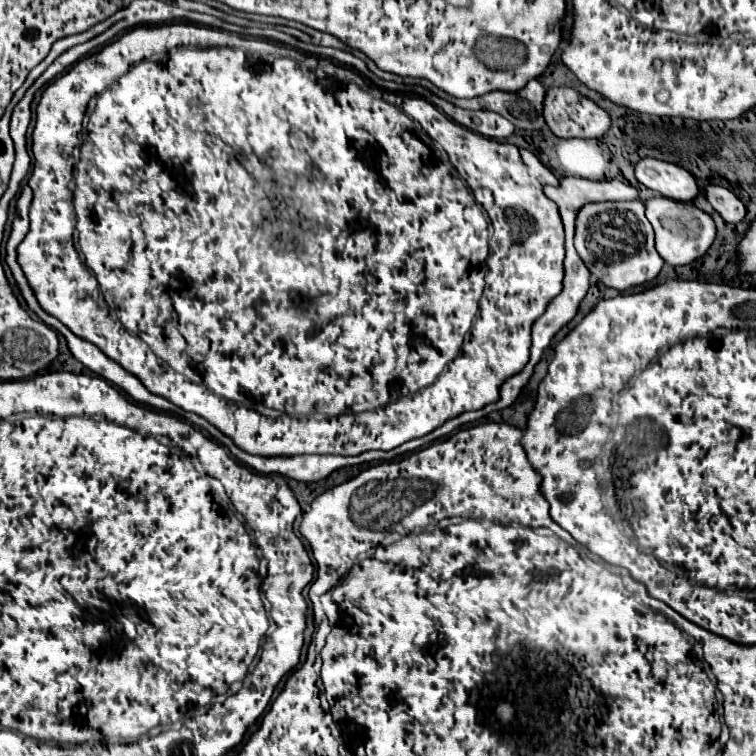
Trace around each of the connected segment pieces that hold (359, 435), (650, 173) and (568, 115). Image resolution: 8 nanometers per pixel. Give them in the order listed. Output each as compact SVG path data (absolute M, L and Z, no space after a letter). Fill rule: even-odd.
M164 23L160 24L160 26L140 26L140 28L132 30L132 32L126 32L122 38L110 42L100 52L90 54L90 56L78 60L68 72L64 72L60 78L56 78L42 92L42 98L40 98L40 102L36 106L36 124L34 124L34 132L32 132L32 156L34 156L34 164L32 164L32 172L30 172L30 178L28 178L28 186L34 192L34 200L32 200L32 206L30 206L29 211L30 229L28 234L26 234L26 238L18 244L16 252L18 252L20 268L24 270L24 276L26 276L28 284L32 286L38 304L48 314L58 318L64 326L68 326L78 338L92 342L110 360L118 362L124 370L134 374L152 394L158 394L158 396L174 402L176 406L180 406L180 408L184 408L188 412L204 416L212 426L216 426L240 450L244 450L248 454L258 454L258 456L298 456L298 454L358 456L358 454L368 452L368 450L392 450L392 448L396 448L396 446L400 446L400 444L404 444L408 440L420 438L420 436L436 430L446 420L456 418L462 412L480 410L482 406L486 406L490 402L496 402L500 398L500 386L512 374L518 374L528 364L528 358L530 358L530 328L532 328L534 320L544 314L548 302L554 296L558 296L560 290L562 290L562 278L564 278L564 266L562 266L562 262L564 262L564 228L562 228L556 204L550 202L548 198L544 198L544 192L542 192L542 188L546 184L556 184L558 178L532 152L528 152L524 148L518 148L514 144L502 144L502 142L496 142L492 138L486 138L486 136L474 134L470 130L464 130L464 126L452 122L448 116L444 116L440 110L436 110L424 98L398 96L398 94L390 94L390 98L386 98L386 100L384 98L374 98L370 92L360 88L356 82L346 80L344 76L340 76L340 74L344 74L342 68L344 66L334 64L332 60L326 60L326 58L320 58L320 56L312 56L312 54L304 54L300 50L280 43L268 42L265 39L242 38L238 34L230 34L230 32L214 30L214 28L202 28L202 26L193 23ZM96 94L98 94L96 106L88 114L88 126L86 126L86 132L82 136L84 114L86 114L88 102ZM74 146L80 147L80 159L78 162L75 161L74 152L72 152ZM444 148L448 148L450 152L446 154ZM73 179L76 182L76 190L74 192L68 186ZM484 214L490 218L490 224L492 224L492 230L494 230L494 234L492 234L492 268L490 268L490 280L492 282L484 282L484 278L488 276L488 256L490 256L488 222L486 222ZM96 280L100 282L100 290L132 290L132 282L138 282L138 296L132 294L130 298L126 298L122 302L114 302L116 306L110 306L104 298L100 298L100 290L96 286ZM154 322L162 330L154 332L150 336L148 328L154 326ZM264 408L270 408L270 410L266 410L264 416L262 416L260 410L264 410Z
M644 158L634 166L634 176L646 188L672 200L690 202L700 194L696 178L684 168L670 162Z
M548 88L544 120L558 138L600 138L610 128L610 116L574 88Z

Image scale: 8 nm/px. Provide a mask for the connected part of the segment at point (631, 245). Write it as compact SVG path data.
M640 200L590 202L582 206L576 216L574 246L590 274L616 290L628 290L654 280L664 266L664 260L654 248L654 230L644 216L644 204Z

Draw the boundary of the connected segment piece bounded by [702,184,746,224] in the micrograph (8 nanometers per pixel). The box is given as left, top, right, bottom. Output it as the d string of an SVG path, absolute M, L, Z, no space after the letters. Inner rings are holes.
M708 184L706 188L702 188L708 204L726 220L726 222L740 222L746 214L746 208L744 204L736 198L734 192L722 188L722 186L716 186L716 184Z

